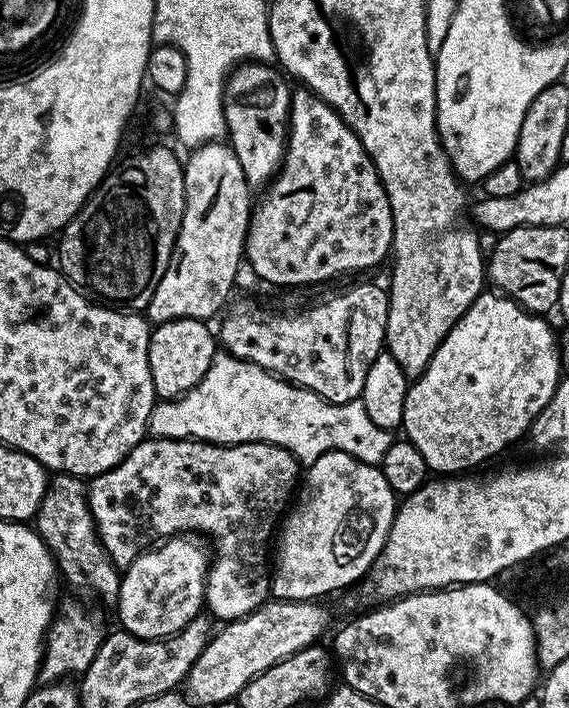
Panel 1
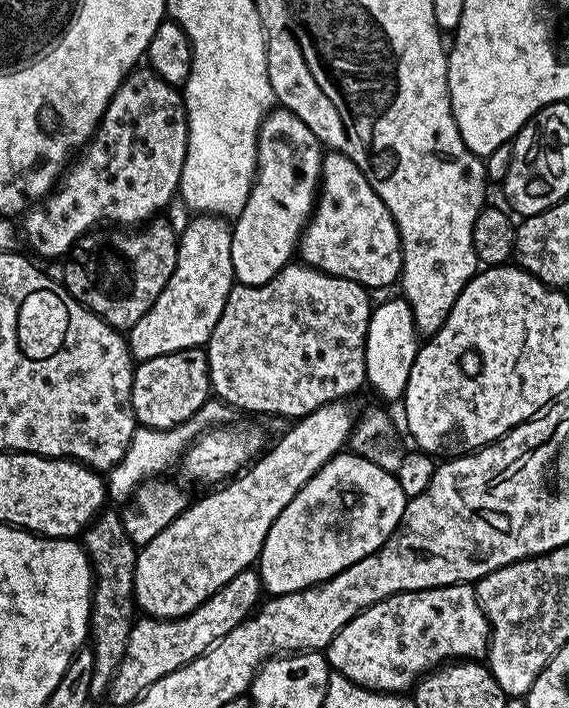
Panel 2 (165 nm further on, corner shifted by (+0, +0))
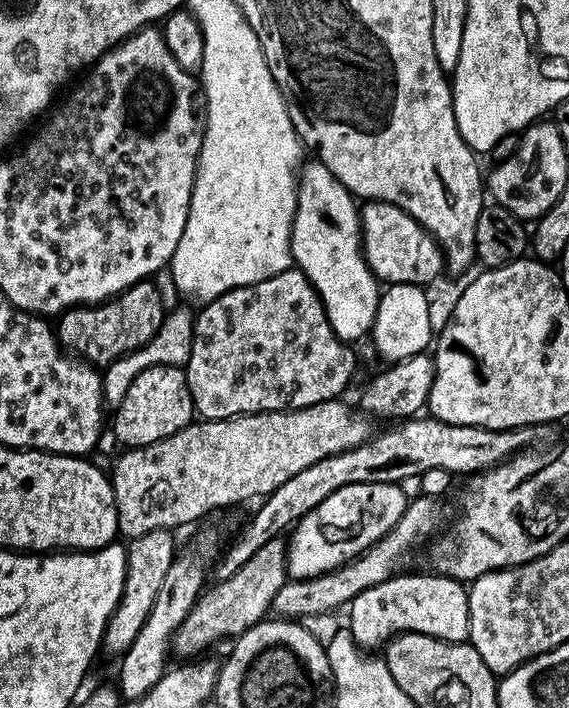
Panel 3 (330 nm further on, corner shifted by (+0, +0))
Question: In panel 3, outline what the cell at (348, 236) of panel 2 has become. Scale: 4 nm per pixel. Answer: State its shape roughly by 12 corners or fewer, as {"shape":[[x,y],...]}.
{"shape":[[360,208],[364,261],[389,284],[428,285],[444,254],[410,214]]}

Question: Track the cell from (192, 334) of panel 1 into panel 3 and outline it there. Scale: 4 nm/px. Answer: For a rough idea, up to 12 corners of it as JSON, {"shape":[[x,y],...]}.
{"shape":[[183,367],[142,370],[115,405],[125,449],[193,423]]}

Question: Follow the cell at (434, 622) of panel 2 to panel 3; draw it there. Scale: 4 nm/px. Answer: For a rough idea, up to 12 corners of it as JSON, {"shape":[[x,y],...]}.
{"shape":[[393,574],[362,590],[346,627],[361,649],[401,632],[468,640],[468,588]]}

